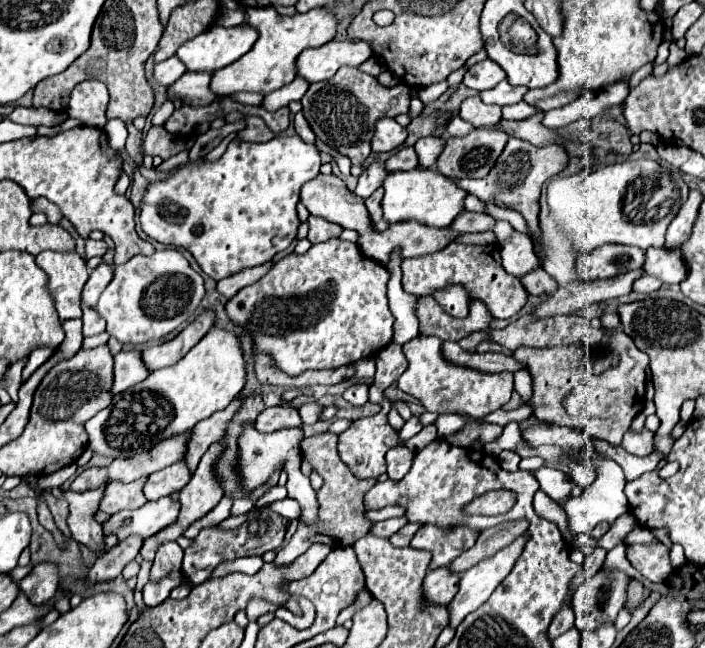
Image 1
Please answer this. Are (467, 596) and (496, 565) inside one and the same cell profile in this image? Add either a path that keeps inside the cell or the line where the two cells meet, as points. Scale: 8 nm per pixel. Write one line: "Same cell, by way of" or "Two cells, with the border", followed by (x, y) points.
Same cell, by way of (481, 579)

